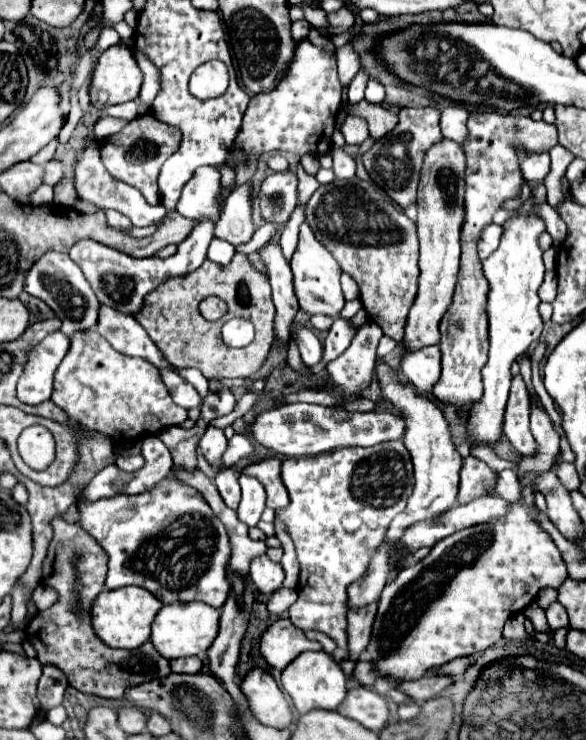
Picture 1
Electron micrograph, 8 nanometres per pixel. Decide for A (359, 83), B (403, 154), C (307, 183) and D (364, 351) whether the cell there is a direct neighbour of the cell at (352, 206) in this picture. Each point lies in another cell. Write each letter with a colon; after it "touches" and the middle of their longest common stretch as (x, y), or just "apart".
A: apart
B: touches (386, 194)
C: touches (312, 195)
D: touches (377, 325)

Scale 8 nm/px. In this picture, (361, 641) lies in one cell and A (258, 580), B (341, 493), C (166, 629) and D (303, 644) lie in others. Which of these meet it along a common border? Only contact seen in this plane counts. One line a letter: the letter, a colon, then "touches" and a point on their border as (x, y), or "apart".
A: apart
B: touches (345, 631)
C: apart
D: apart

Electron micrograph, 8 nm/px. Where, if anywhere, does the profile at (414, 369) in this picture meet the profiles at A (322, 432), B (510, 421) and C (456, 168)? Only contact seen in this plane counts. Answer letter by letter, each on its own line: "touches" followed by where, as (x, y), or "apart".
A: apart
B: apart
C: touches (421, 348)

